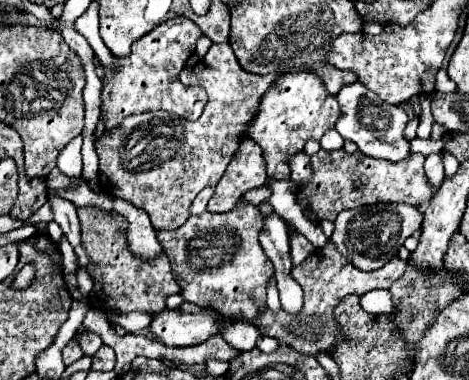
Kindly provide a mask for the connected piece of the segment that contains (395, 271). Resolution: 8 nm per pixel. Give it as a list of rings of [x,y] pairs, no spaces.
[[[328,241],[322,249],[316,249],[302,265],[292,267],[294,279],[304,289],[302,313],[298,313],[298,317],[288,317],[288,313],[284,313],[284,311],[280,311],[280,313],[266,311],[260,317],[260,321],[256,321],[256,325],[260,327],[262,335],[276,337],[276,339],[280,339],[280,343],[286,343],[300,353],[314,355],[314,353],[318,353],[318,349],[330,353],[330,349],[334,345],[334,337],[338,335],[336,323],[334,323],[334,305],[338,305],[338,301],[346,295],[364,295],[372,289],[388,289],[404,273],[404,267],[406,267],[406,261],[394,257],[382,269],[364,273],[364,271],[356,269],[354,265],[350,265],[350,261],[346,261],[334,249],[334,245]]]

